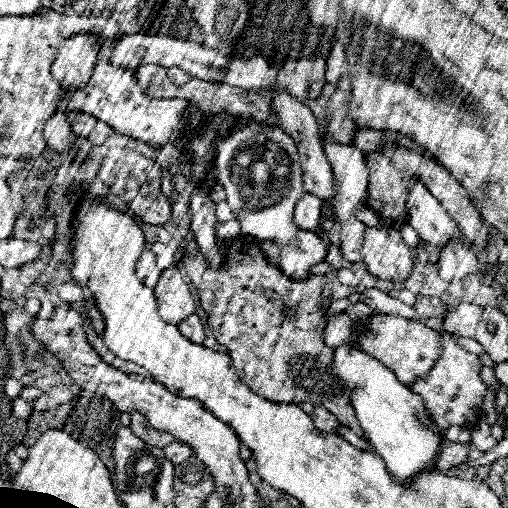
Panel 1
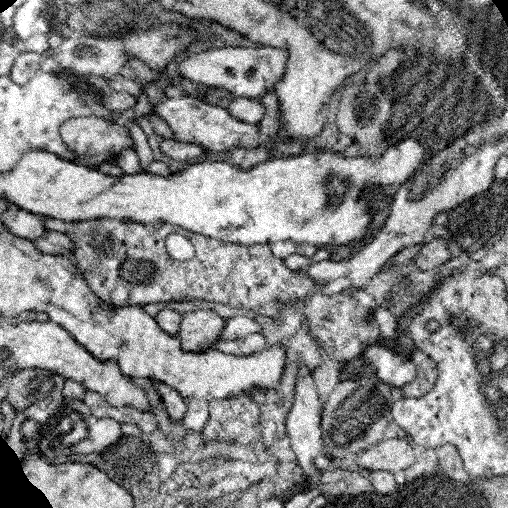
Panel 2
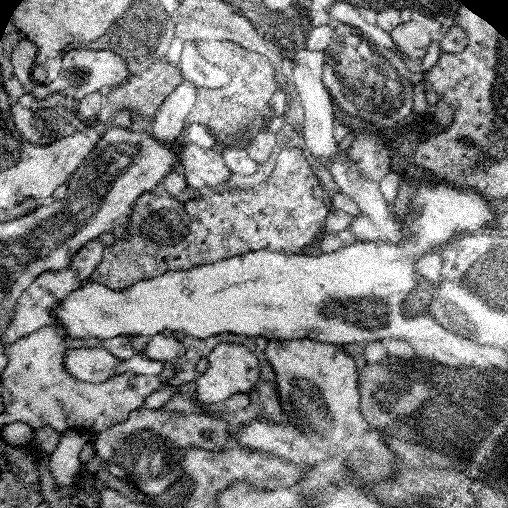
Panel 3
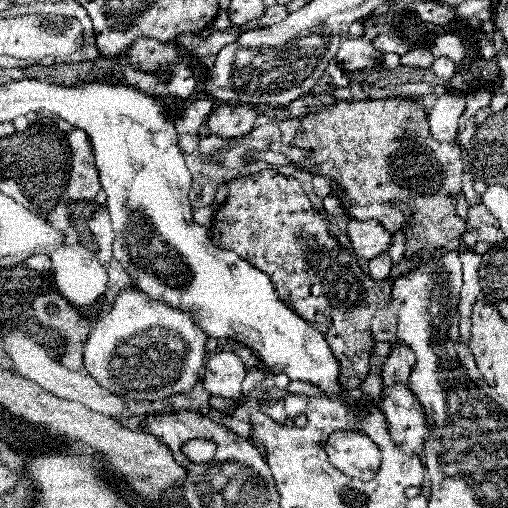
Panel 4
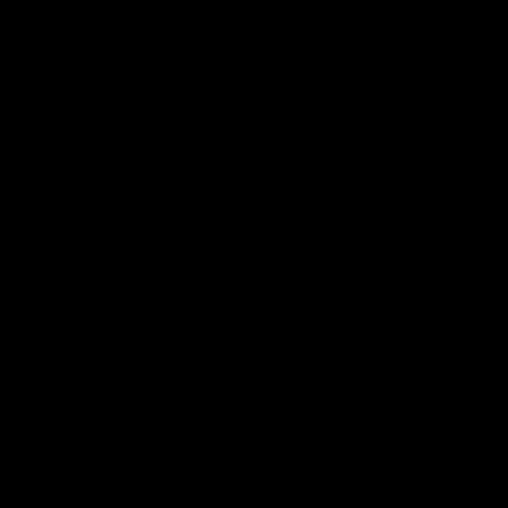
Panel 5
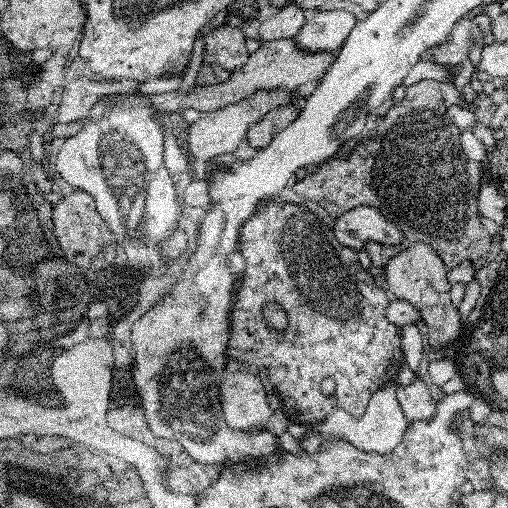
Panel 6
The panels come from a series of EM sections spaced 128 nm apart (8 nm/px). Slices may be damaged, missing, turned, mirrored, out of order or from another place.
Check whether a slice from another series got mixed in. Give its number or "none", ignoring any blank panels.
none

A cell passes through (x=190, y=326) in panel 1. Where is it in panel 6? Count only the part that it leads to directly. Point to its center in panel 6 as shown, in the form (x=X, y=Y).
(x=402, y=314)

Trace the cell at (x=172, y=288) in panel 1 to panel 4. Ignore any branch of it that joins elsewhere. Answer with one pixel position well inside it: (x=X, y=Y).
(x=370, y=238)

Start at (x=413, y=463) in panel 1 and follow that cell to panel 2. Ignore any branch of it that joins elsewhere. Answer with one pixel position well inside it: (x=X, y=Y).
(x=318, y=198)

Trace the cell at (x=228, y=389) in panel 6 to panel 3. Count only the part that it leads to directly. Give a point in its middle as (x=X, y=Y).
(x=232, y=368)

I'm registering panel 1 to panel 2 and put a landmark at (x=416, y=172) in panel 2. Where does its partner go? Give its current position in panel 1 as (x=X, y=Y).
(x=240, y=50)

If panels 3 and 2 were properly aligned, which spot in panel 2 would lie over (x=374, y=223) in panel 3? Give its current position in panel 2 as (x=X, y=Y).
(x=355, y=271)

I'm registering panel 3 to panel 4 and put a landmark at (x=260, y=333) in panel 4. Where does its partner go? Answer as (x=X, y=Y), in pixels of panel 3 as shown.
(x=224, y=306)

